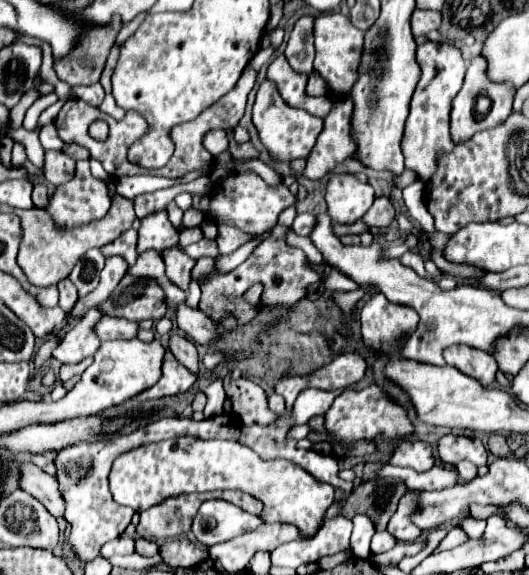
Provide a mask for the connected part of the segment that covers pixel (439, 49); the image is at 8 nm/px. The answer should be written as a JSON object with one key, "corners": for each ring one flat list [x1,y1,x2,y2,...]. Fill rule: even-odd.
{"corners":[[429,41,417,47,417,61,421,65,421,79,411,99,411,111,403,135,403,155,405,167,419,173,421,181,427,181,437,169,437,155,441,151,453,151,453,141,449,137,449,113,453,95,461,89,461,79,465,79,465,61,461,51,445,41]]}

